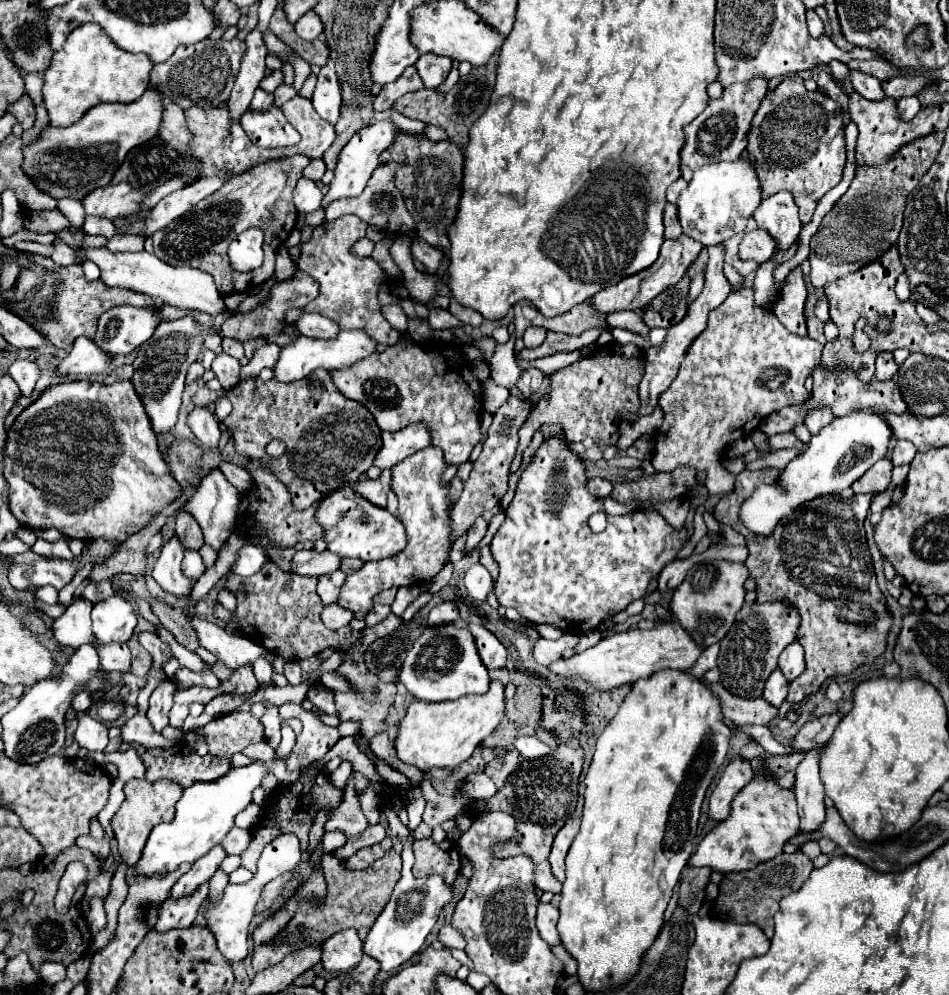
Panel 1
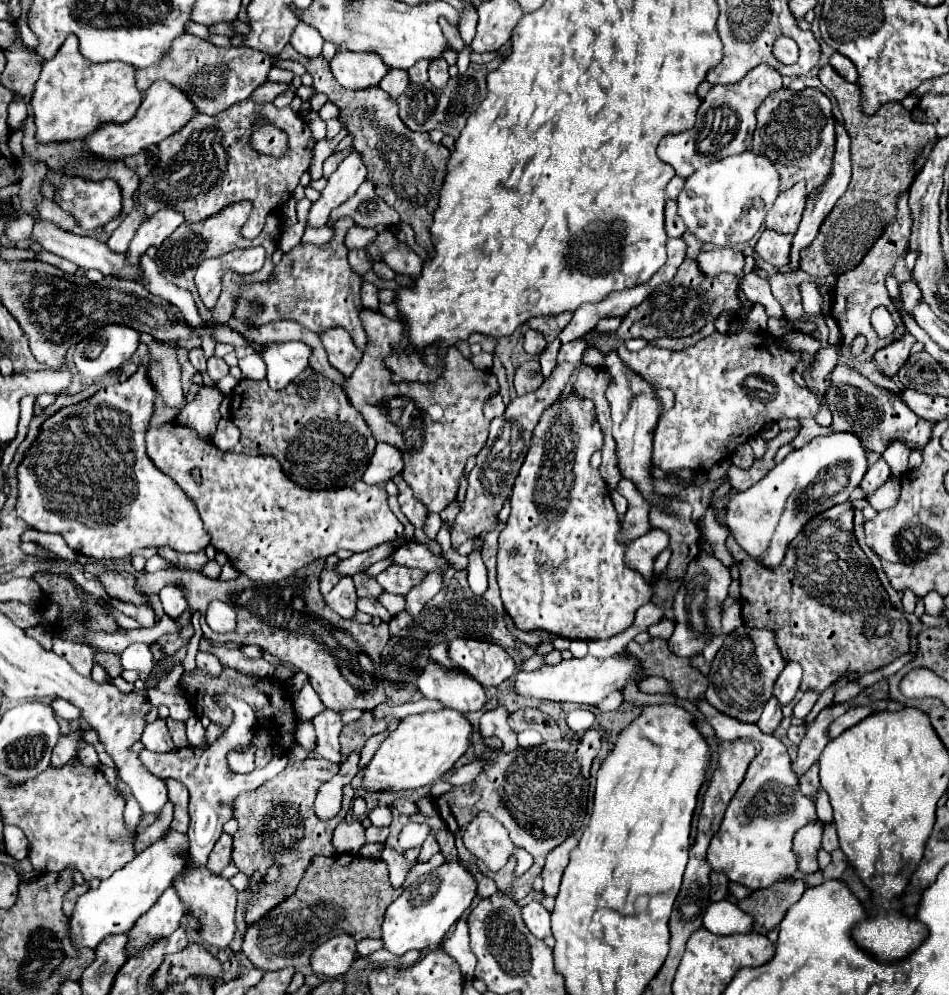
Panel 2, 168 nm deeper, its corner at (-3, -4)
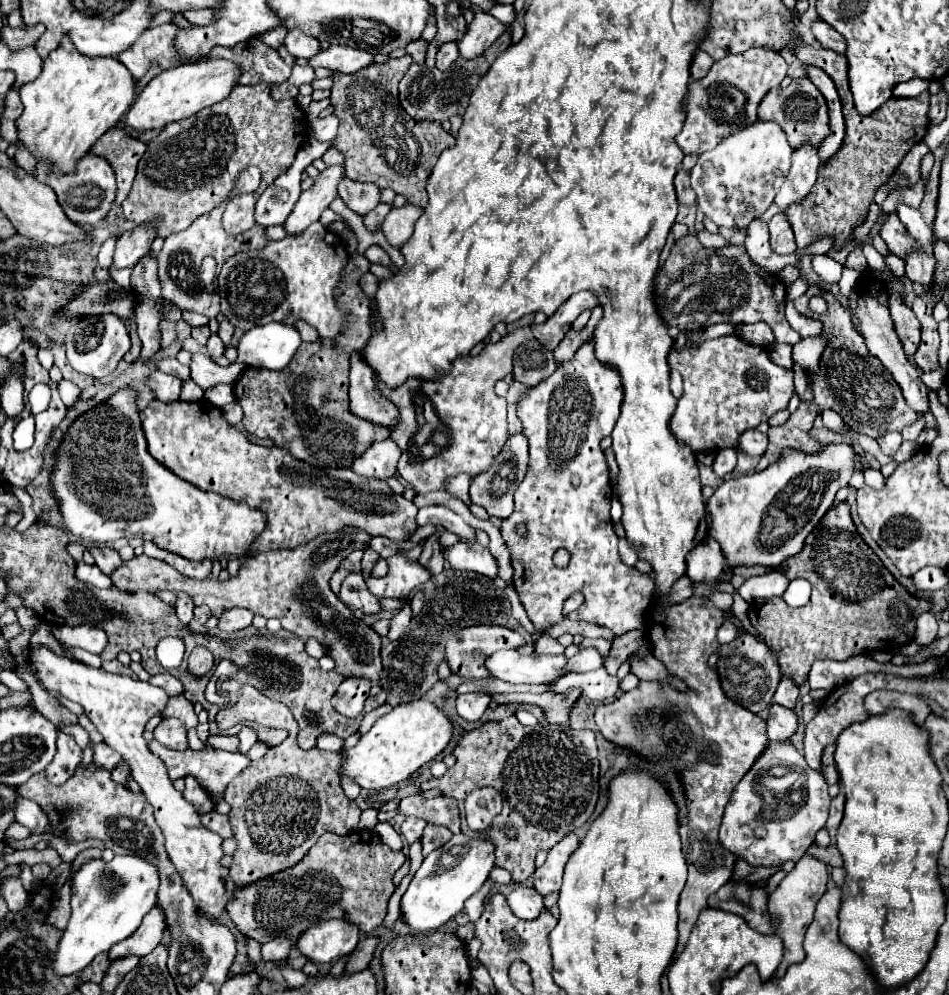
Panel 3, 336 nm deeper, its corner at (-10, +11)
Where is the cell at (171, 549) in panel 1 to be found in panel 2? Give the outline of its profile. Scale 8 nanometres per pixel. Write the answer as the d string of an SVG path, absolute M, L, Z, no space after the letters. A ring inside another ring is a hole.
M181 584L163 586L159 596L161 596L161 602L163 602L165 614L169 614L171 618L177 618L187 608L187 590Z

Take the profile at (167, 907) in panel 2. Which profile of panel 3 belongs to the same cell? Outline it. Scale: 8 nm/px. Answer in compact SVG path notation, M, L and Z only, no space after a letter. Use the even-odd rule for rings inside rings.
M154 907L142 919L142 925L126 941L120 941L118 945L114 945L108 951L108 959L116 961L120 957L130 957L130 955L144 957L144 955L152 953L152 949L160 943L160 939L164 935L164 929L166 929L166 921L162 917L162 909Z

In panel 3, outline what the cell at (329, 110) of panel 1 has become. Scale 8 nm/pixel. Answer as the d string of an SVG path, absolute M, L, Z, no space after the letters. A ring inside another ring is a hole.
M328 115L324 119L314 119L314 121L310 121L310 131L318 141L330 143L338 131L338 119L334 119L332 115Z

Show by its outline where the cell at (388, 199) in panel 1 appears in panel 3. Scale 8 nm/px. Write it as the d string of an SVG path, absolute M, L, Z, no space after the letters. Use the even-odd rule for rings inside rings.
M344 177L344 181L340 181L338 185L338 195L346 203L346 207L350 207L354 213L364 217L378 205L380 189L376 185L358 183L358 181L350 181Z

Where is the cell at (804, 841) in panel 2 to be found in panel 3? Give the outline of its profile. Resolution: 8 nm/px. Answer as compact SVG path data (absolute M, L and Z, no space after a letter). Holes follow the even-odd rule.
M804 855L792 873L788 873L782 883L778 885L778 889L770 895L770 903L768 909L772 915L776 915L780 919L776 933L780 935L782 943L784 943L784 959L782 965L776 969L774 977L784 977L786 969L794 963L800 963L804 959L804 949L802 949L802 941L804 941L804 933L808 929L808 925L812 923L814 911L816 911L816 903L820 901L820 897L826 893L826 881L828 881L828 869L822 861Z

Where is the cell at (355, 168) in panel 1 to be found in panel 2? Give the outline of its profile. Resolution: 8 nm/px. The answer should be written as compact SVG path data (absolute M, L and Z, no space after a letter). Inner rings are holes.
M353 150L339 164L337 172L329 178L329 184L321 192L321 198L311 206L307 224L313 228L325 226L331 210L349 200L365 180L367 180L367 166L363 162L363 156L359 156L359 152Z

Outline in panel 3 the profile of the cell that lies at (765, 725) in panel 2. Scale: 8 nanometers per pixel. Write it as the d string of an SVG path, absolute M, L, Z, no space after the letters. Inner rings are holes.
M774 703L768 713L768 739L776 741L776 743L790 741L790 737L796 733L796 729L798 729L796 713L792 709L786 709L786 707Z

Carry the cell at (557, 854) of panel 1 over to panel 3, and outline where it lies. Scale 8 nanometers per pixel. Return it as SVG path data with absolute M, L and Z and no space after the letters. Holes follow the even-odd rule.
M570 833L570 835L566 835L560 843L556 843L556 845L550 849L546 863L534 871L532 887L534 887L542 897L546 897L546 895L552 893L552 891L560 891L564 867L566 867L570 855L572 855L576 849L578 849L578 839L576 839L574 833Z

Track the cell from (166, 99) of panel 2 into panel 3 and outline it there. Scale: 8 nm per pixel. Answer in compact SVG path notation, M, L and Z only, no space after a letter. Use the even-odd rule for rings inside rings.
M218 57L198 61L198 63L184 63L184 65L166 69L162 75L154 77L144 87L144 91L138 95L138 101L134 103L134 107L126 113L124 121L128 127L146 131L146 129L164 127L168 123L192 117L200 109L224 101L232 93L232 89L238 85L240 73L242 71L238 69L238 65L234 61L218 59Z

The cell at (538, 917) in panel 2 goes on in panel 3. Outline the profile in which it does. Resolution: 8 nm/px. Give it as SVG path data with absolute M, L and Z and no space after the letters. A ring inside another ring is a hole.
M518 885L508 897L506 897L512 913L518 917L518 919L524 919L524 921L532 921L540 915L540 911L544 911L544 897L534 893L532 887L522 887Z

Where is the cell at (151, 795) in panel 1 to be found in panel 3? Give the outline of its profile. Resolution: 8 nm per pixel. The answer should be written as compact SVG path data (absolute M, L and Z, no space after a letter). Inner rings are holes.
M188 775L186 777L186 789L184 789L184 799L190 801L198 813L208 813L214 809L214 803L216 799L192 777Z

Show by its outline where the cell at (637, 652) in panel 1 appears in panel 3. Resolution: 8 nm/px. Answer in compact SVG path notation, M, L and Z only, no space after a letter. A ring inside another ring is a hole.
M498 651L486 659L490 677L508 683L546 683L560 675L566 665L564 655L520 655L518 651Z

